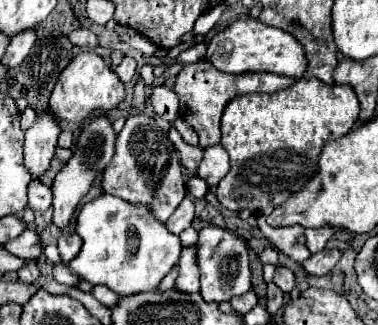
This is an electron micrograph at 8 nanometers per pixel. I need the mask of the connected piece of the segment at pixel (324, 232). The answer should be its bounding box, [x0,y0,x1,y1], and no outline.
[305,228,335,254]

